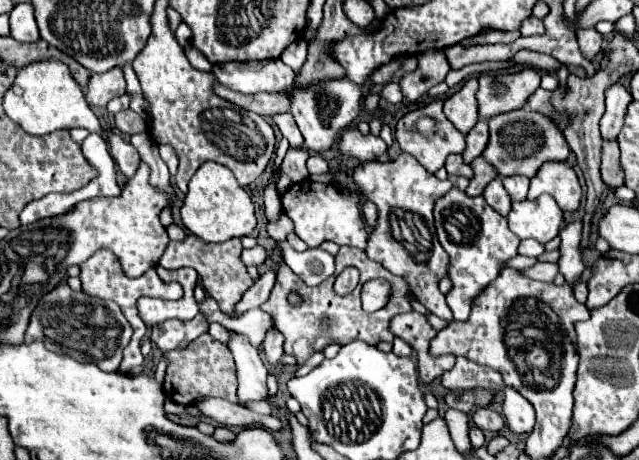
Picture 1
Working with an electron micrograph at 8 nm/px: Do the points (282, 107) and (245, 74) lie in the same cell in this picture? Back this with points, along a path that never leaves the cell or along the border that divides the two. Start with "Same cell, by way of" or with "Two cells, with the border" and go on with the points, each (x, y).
Two cells, with the border (217, 80), (224, 87), (238, 93), (254, 94), (283, 91), (290, 93)

